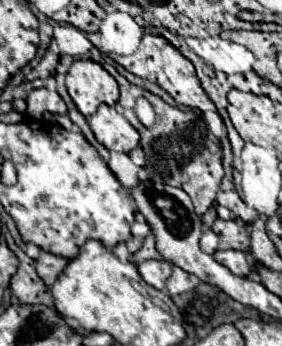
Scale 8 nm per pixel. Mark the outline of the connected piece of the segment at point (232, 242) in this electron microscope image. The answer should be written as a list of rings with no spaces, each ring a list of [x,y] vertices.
[[[215,219],[211,227],[217,237],[219,237],[219,247],[221,249],[239,249],[239,251],[249,251],[249,231],[243,221],[239,219]]]

